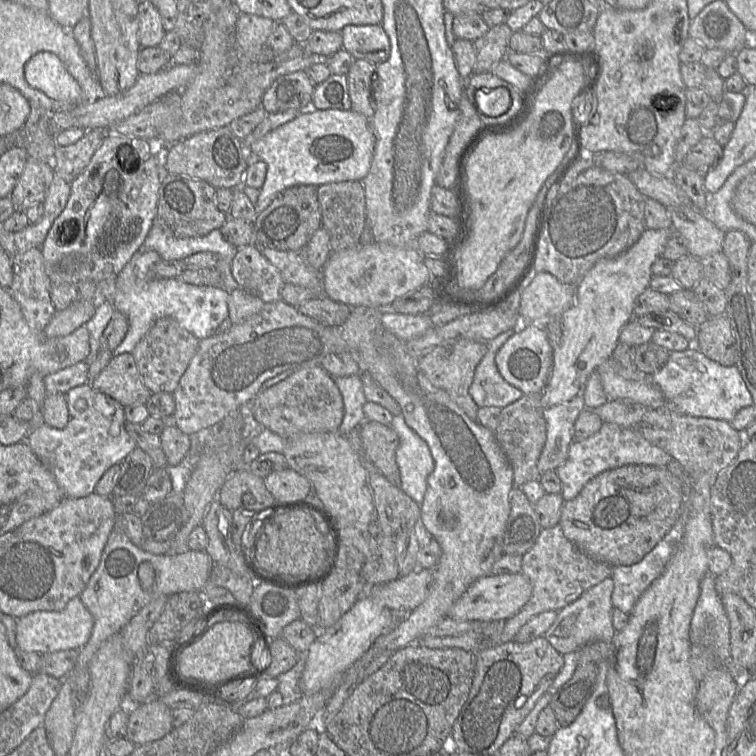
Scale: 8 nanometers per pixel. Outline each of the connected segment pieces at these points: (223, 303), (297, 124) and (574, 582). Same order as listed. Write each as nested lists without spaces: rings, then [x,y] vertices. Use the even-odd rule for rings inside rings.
[[[136,251],[116,277],[116,294],[113,306],[128,320],[128,331],[113,351],[115,356],[131,353],[136,344],[159,318],[170,316],[199,340],[212,336],[228,317],[229,292],[221,286],[198,286],[178,278],[149,279],[148,275],[162,258],[154,251]]]
[[[302,110],[293,120],[248,142],[253,157],[267,164],[265,181],[260,188],[257,215],[280,191],[299,184],[320,186],[331,182],[362,181],[369,173],[375,148],[370,119],[354,110]]]
[[[557,524],[551,528],[542,528],[533,547],[522,556],[521,568],[521,573],[532,585],[532,594],[523,608],[505,621],[500,643],[513,641],[521,627],[532,617],[550,610],[558,612],[574,602],[586,590],[611,577],[613,567],[593,560],[580,551],[564,536],[561,526]]]

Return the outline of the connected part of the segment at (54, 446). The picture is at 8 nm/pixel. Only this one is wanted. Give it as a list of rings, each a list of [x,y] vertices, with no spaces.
[[[90,382],[76,386],[64,393],[69,419],[61,429],[41,422],[33,427],[25,441],[52,472],[64,497],[81,498],[95,492],[102,475],[137,447],[125,429],[124,406],[108,395],[95,390]]]

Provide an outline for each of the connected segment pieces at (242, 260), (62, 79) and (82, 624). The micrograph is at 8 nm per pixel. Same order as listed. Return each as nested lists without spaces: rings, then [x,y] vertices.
[[[255,244],[238,247],[231,262],[231,271],[239,287],[267,302],[281,299],[284,280],[278,268]]]
[[[39,52],[30,58],[25,65],[25,79],[31,87],[60,104],[74,107],[82,102],[78,82],[53,53]]]
[[[80,597],[72,598],[62,611],[36,611],[16,619],[16,647],[25,652],[39,654],[62,650],[80,650],[89,641],[94,618]]]

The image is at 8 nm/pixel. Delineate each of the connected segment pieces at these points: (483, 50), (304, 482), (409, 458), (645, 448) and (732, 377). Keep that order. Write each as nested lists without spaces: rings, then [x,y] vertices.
[[[506,23],[491,27],[485,35],[473,41],[476,51],[475,72],[492,71],[494,66],[506,58],[513,31]]]
[[[286,467],[264,478],[264,483],[276,502],[289,502],[305,499],[313,485],[304,476]]]
[[[402,413],[394,416],[391,426],[399,437],[396,459],[400,488],[421,504],[427,490],[427,479],[435,466],[431,451],[427,443],[406,424]]]
[[[603,422],[601,429],[594,435],[571,443],[566,461],[555,471],[561,480],[561,495],[566,502],[574,499],[592,478],[607,470],[629,464],[667,467],[672,460],[666,451],[651,444],[640,432]]]
[[[695,345],[684,351],[670,352],[669,360],[659,371],[653,373],[652,380],[664,394],[668,406],[675,411],[694,417],[706,417],[730,422],[739,410],[754,404],[751,393],[736,367],[722,366],[707,358]]]

